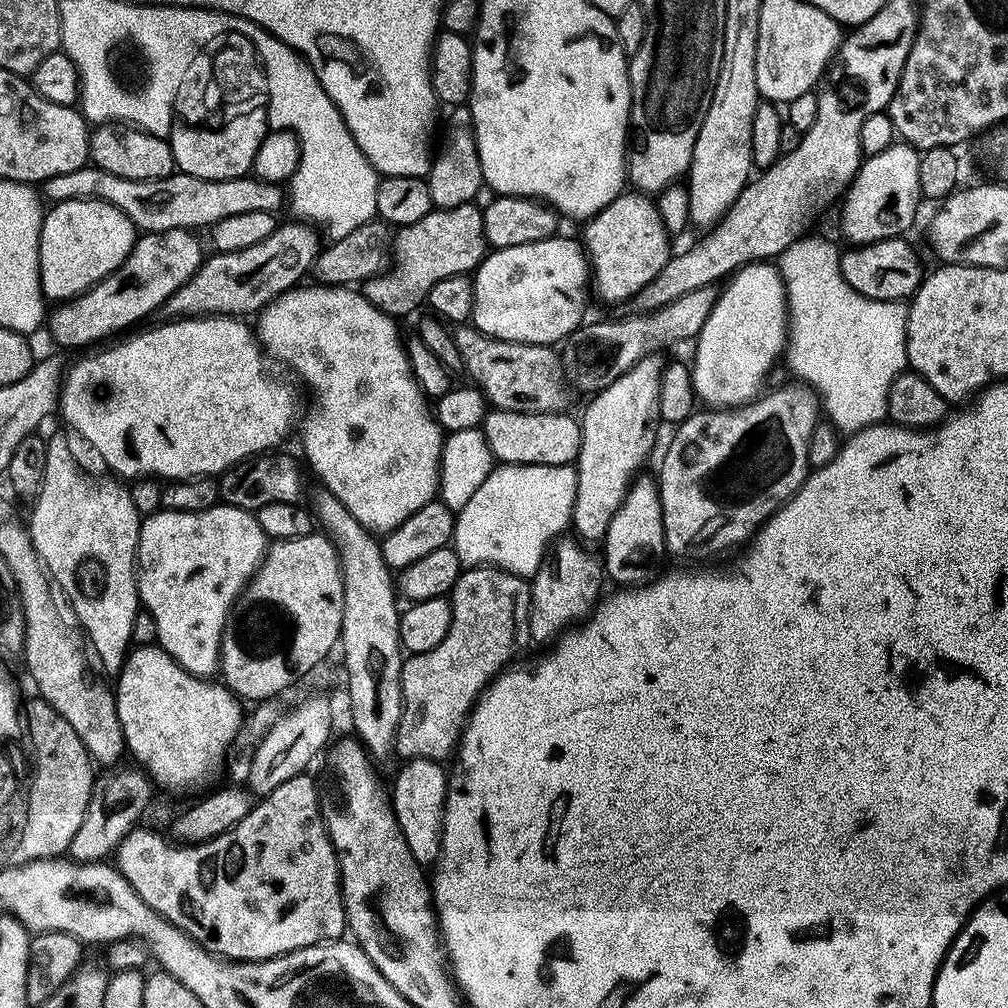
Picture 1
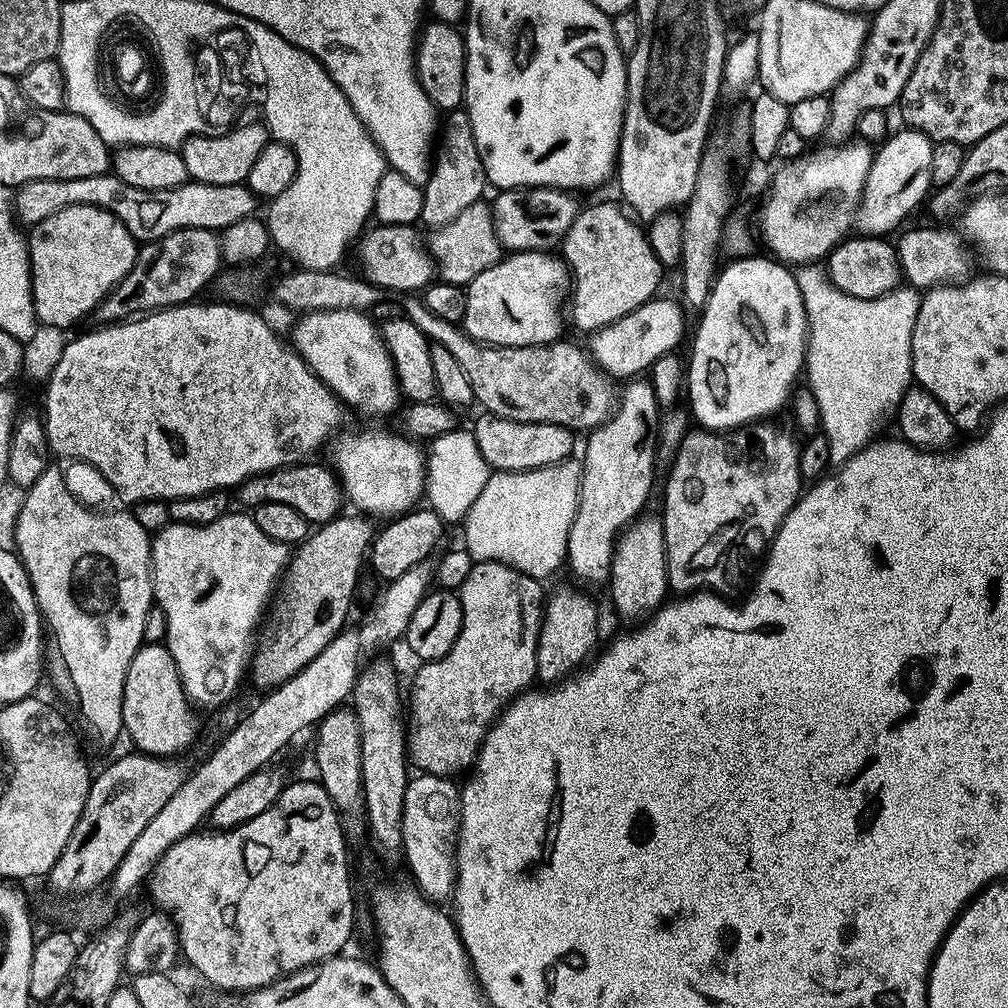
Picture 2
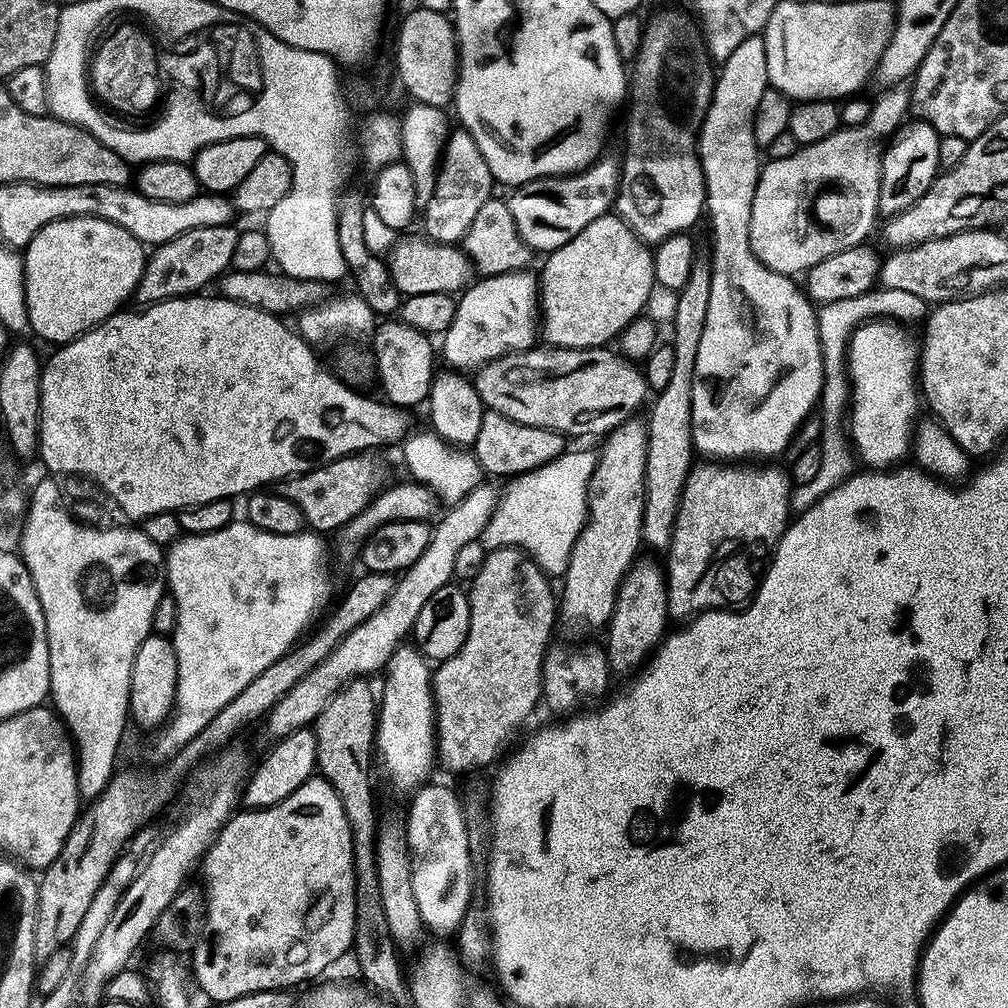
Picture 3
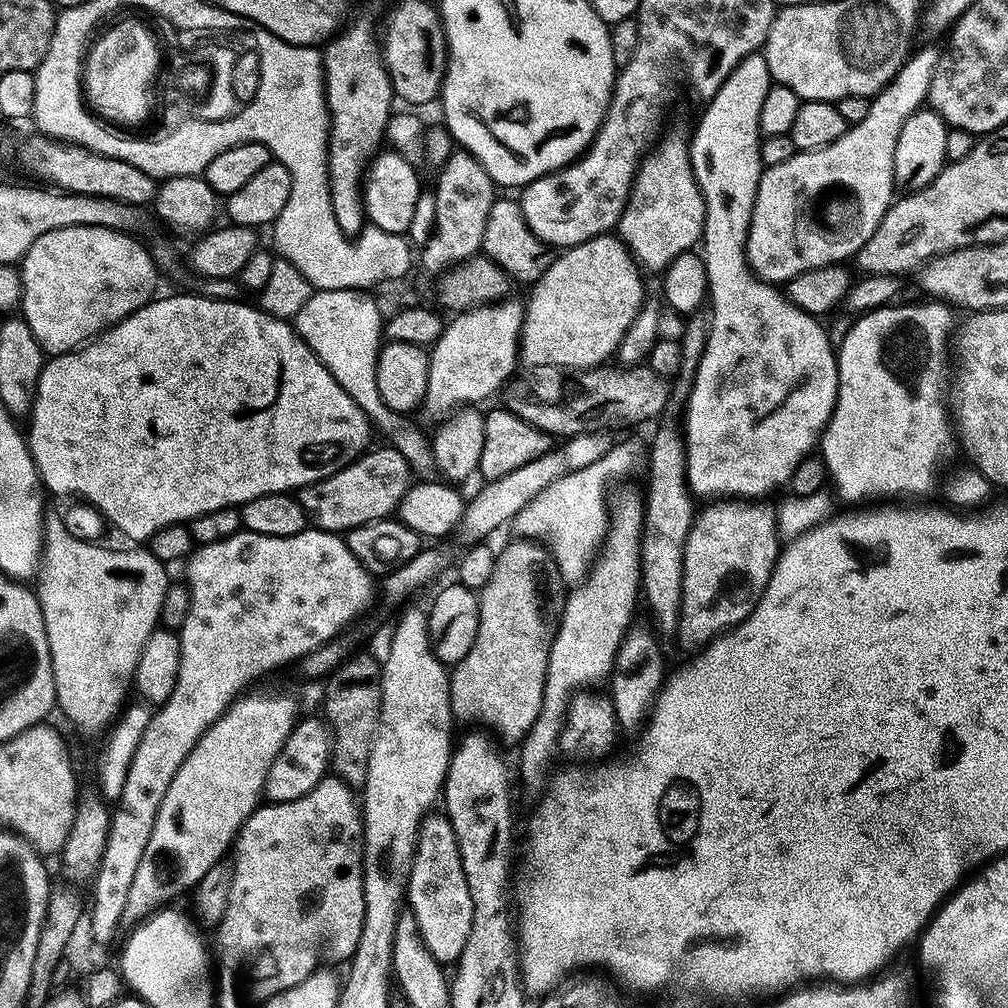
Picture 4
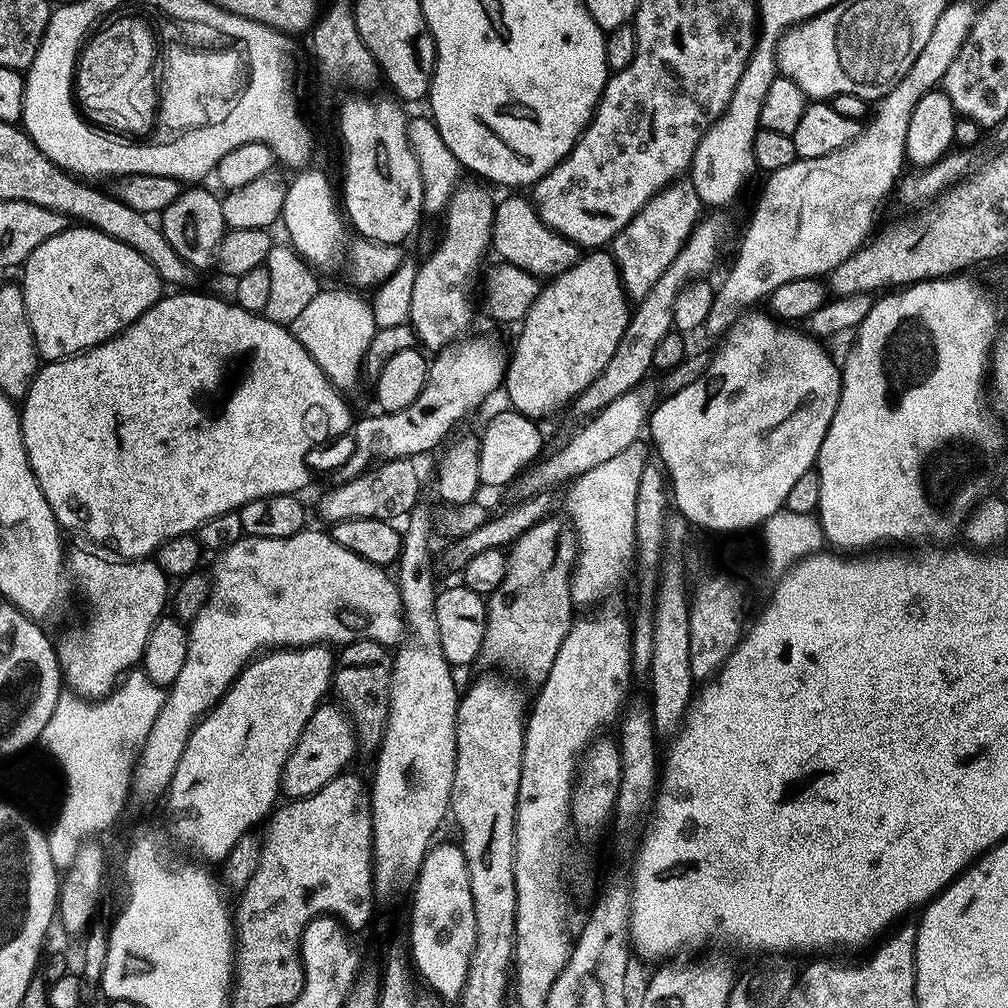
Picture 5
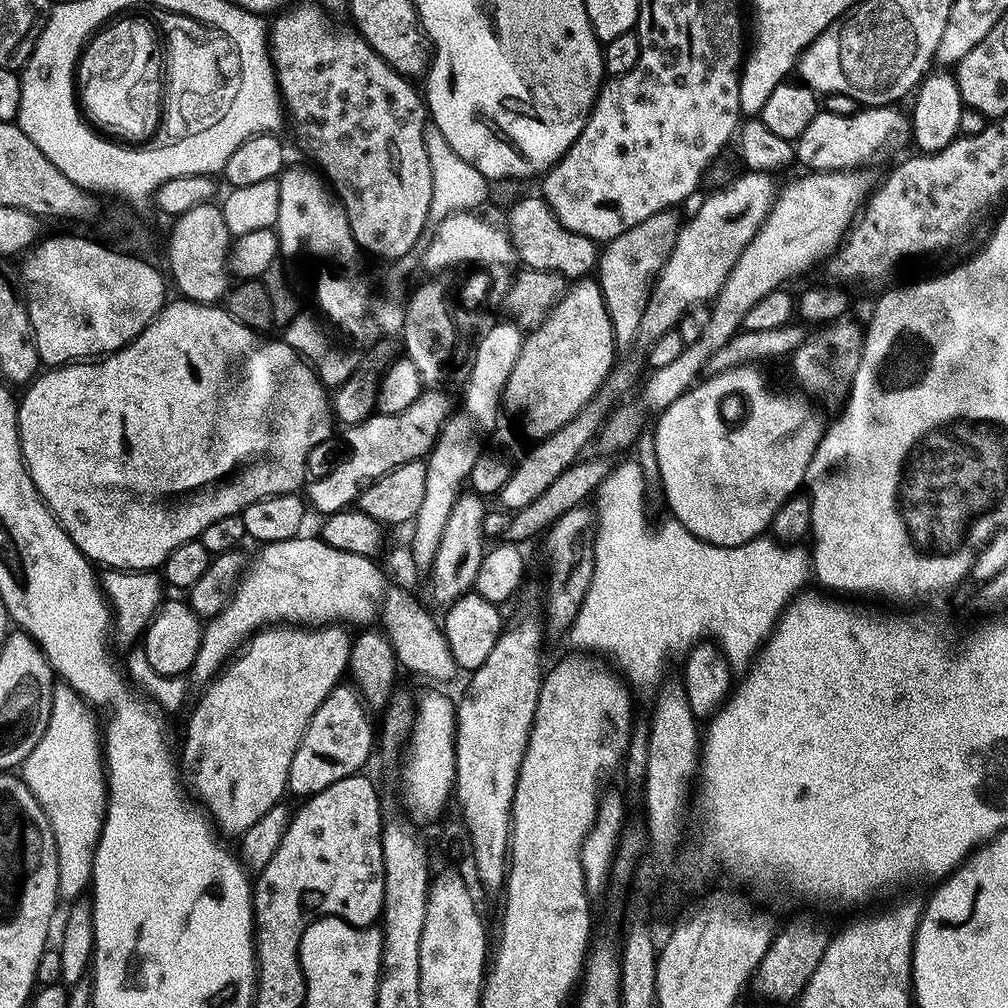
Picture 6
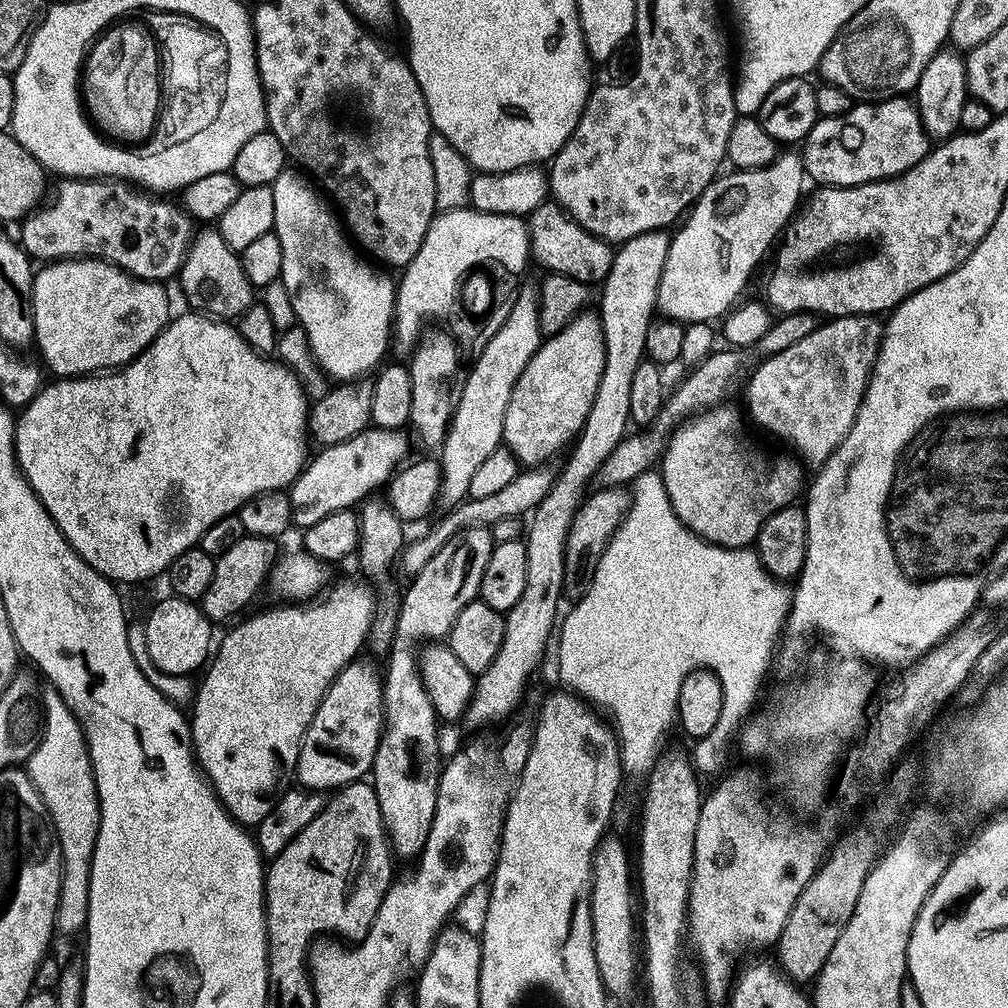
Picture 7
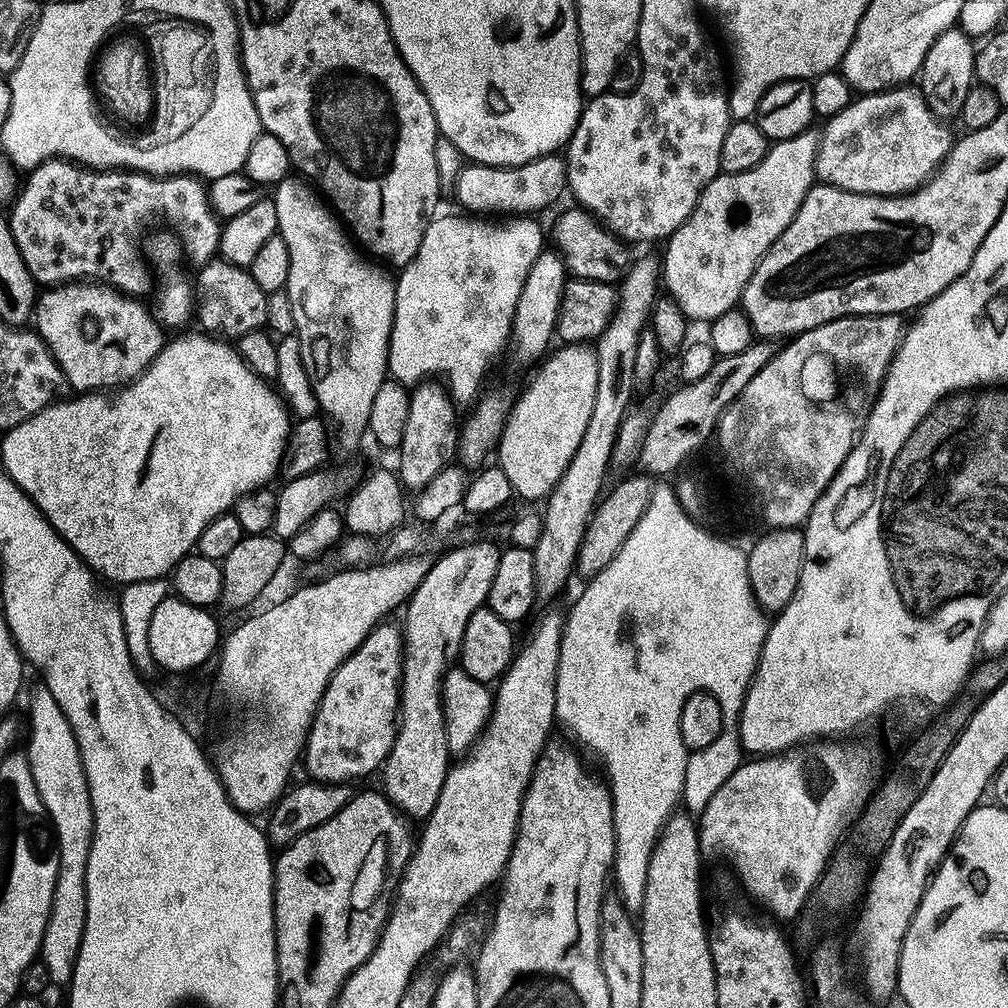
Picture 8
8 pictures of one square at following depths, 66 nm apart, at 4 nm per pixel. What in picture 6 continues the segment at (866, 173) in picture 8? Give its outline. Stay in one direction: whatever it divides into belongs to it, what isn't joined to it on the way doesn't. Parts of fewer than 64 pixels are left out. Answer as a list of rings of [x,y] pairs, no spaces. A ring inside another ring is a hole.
[[[864,106],[849,116],[817,111],[806,130],[794,142],[795,163],[801,169],[814,172],[847,172],[860,170],[868,164],[888,143],[908,144],[910,120],[896,106]]]

